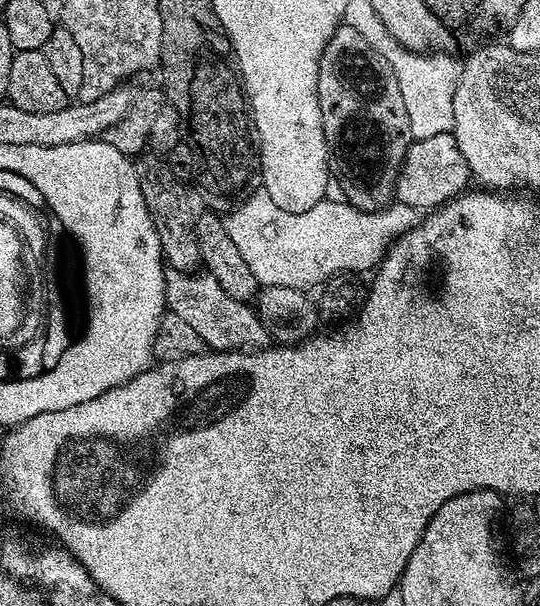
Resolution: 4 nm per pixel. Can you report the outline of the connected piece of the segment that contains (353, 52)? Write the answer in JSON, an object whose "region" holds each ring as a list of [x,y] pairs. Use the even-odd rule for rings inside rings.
{"region":[[[341,25],[330,37],[318,65],[318,109],[322,109],[328,169],[331,178],[342,185],[346,203],[359,211],[387,208],[393,202],[396,178],[414,140],[398,77],[362,33]]]}

